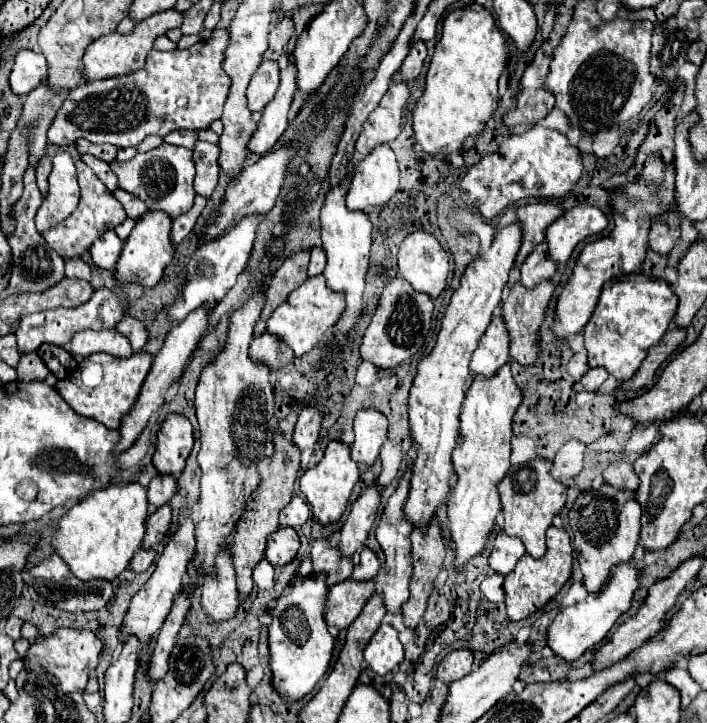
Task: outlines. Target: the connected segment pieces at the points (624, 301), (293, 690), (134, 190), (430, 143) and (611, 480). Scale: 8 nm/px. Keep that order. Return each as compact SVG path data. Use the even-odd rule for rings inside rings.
M626 274L618 280L604 284L598 306L584 328L584 346L588 350L588 370L576 384L574 390L598 390L602 382L612 374L616 380L624 382L636 374L648 350L660 342L670 322L678 310L678 296L672 286L654 276L646 274ZM602 366L602 368L594 368Z
M310 574L296 580L290 594L280 596L276 606L270 610L272 624L268 628L270 640L270 666L274 672L274 688L286 700L300 700L318 684L318 680L326 674L334 636L328 632L328 624L324 620L324 604L328 598L328 584L324 574Z
M162 144L150 152L136 154L128 162L110 162L114 174L120 180L120 188L142 198L148 206L148 210L164 210L170 218L176 218L192 208L194 202L194 160L192 160L192 150L190 148L180 148L180 146L170 146Z
M470 8L452 10L444 18L442 38L436 44L436 52L430 60L430 68L426 74L426 88L422 98L414 104L412 118L414 118L414 134L416 142L422 146L424 152L434 156L444 156L456 152L464 138L478 136L486 122L494 112L494 100L498 98L498 78L506 70L508 52L506 52L506 36L496 26L492 14L488 10L474 12Z
M616 460L612 462L606 470L604 470L604 480L608 484L612 484L614 488L628 488L628 490L636 490L640 480L632 468L632 464L624 462L624 460Z

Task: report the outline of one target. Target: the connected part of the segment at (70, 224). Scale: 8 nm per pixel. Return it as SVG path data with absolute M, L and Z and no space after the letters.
M76 160L78 184L80 184L80 204L78 208L60 224L52 226L48 232L42 232L42 238L54 248L62 258L78 258L90 250L94 240L98 240L106 230L114 230L118 224L126 220L126 212L122 204L112 196L112 192L98 180L98 176L84 164L84 160Z

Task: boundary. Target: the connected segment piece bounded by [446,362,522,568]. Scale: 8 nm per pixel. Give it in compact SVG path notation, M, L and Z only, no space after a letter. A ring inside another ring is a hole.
M506 362L494 376L476 376L468 388L466 402L460 414L460 442L454 452L454 464L458 482L448 496L448 524L456 546L454 566L464 566L484 546L494 528L496 514L500 510L500 494L496 484L506 476L510 468L510 440L512 418L522 404L522 390L510 372Z

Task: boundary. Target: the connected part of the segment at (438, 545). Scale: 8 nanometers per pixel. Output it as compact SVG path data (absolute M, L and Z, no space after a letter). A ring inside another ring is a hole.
M438 520L428 526L426 534L414 530L410 534L410 540L414 572L410 576L410 598L402 606L402 616L404 624L414 630L426 612L426 602L434 590L434 580L442 570L446 548L442 542Z

